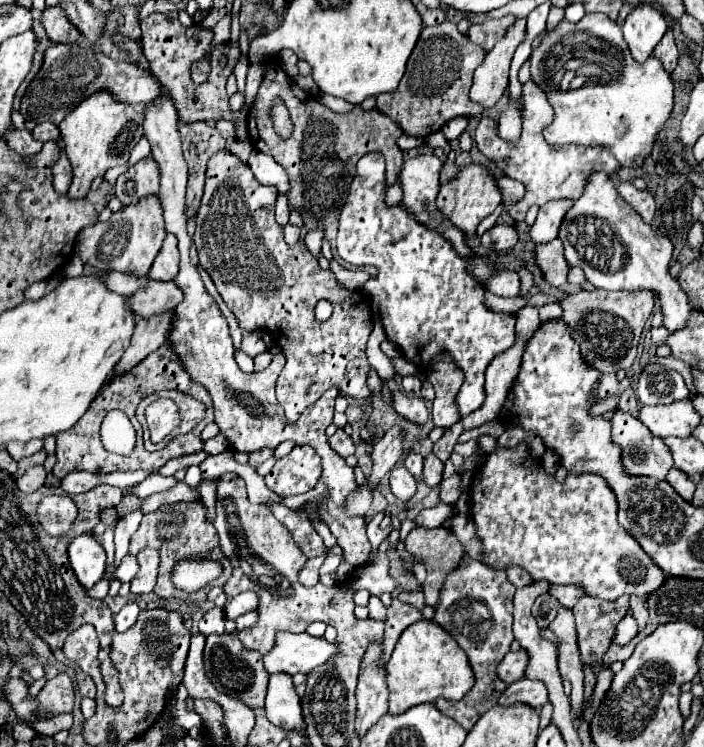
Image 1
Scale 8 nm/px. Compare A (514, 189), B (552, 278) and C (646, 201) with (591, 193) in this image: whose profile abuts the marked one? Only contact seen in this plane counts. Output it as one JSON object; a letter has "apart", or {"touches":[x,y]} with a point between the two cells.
{"A":"apart","B":{"touches":[562,251]},"C":{"touches":[630,205]}}

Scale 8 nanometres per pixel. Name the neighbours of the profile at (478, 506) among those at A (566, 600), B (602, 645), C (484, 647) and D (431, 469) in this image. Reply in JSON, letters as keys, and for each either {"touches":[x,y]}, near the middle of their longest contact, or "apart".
{"A":{"touches":[569,584]},"B":{"touches":[604,599]},"C":{"touches":[490,568]},"D":"apart"}

